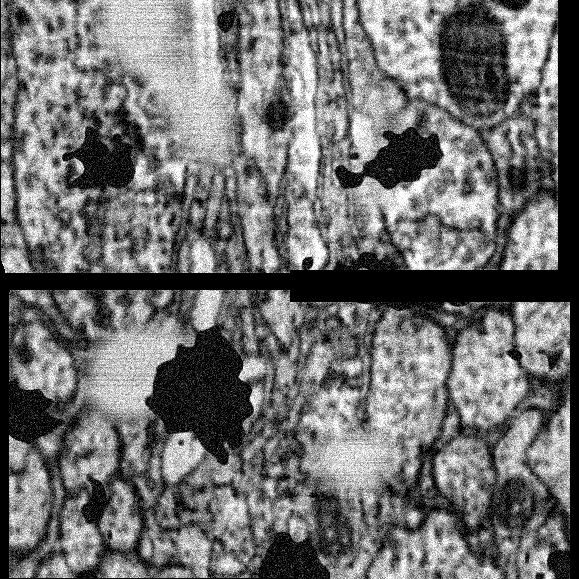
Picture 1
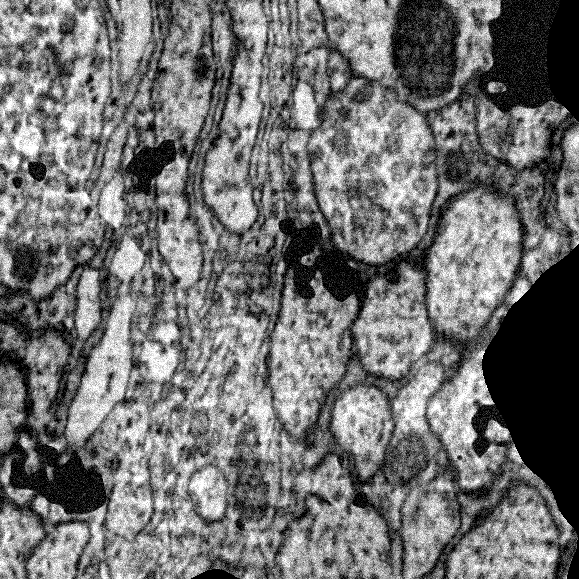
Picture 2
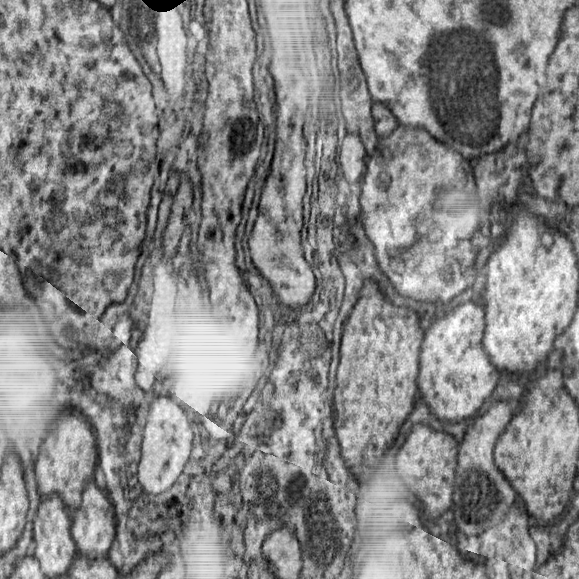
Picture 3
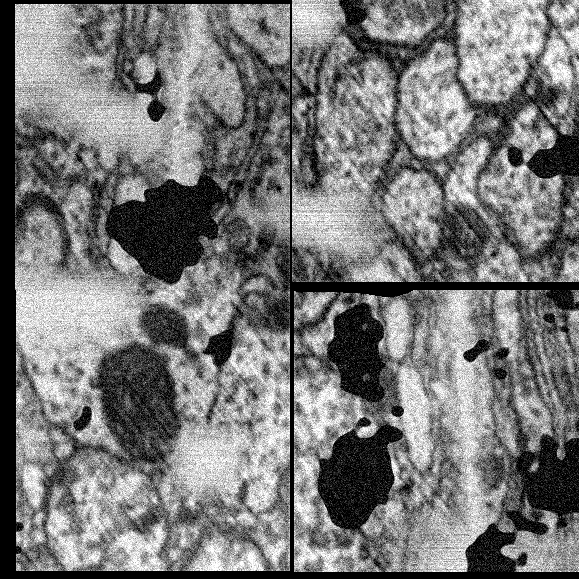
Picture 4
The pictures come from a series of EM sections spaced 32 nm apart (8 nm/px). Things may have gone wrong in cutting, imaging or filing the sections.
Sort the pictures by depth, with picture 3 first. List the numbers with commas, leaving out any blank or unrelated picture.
3, 4, 1, 2

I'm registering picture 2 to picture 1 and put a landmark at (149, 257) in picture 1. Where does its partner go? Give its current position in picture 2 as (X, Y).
(83, 228)

